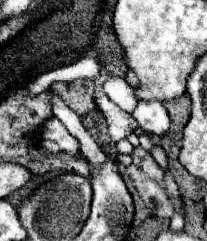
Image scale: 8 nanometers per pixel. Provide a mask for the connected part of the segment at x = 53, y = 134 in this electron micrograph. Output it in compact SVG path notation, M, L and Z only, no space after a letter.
M56 117L48 119L46 125L42 127L42 131L40 131L40 147L46 153L66 151L66 153L72 153L74 157L82 157L78 141L74 137L70 137L64 123L60 119L56 119Z

